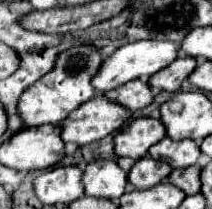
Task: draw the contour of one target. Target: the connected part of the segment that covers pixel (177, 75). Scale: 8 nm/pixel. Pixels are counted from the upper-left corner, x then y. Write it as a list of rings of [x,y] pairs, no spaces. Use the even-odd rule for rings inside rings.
[[[180,55],[178,59],[174,59],[174,63],[150,75],[148,85],[158,91],[180,91],[182,79],[186,79],[186,75],[194,71],[194,67],[196,67],[196,59],[186,59],[186,55]]]

